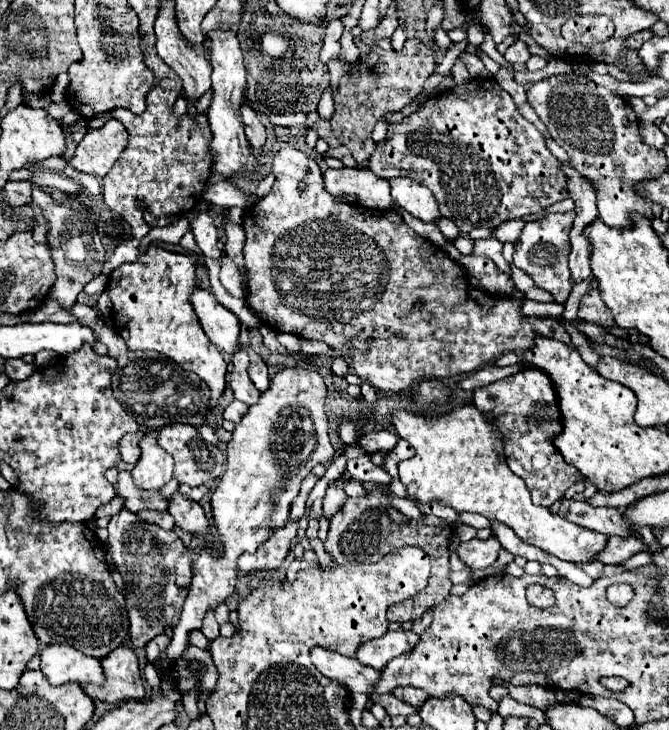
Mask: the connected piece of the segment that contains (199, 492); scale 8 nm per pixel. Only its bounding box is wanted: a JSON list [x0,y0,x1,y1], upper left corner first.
[179,485,207,501]

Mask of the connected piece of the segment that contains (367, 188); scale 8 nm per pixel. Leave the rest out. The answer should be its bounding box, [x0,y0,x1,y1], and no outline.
[323,169,395,209]

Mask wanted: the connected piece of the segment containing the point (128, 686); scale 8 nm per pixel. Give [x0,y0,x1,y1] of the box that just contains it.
[83,645,145,705]

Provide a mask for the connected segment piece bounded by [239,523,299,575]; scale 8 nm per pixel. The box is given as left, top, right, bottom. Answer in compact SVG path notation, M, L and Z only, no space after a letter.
M289 523L285 529L277 529L269 541L259 545L259 549L251 553L243 553L239 557L239 569L245 575L253 575L257 571L273 571L279 569L283 559L287 557L291 543L297 537L299 523Z

